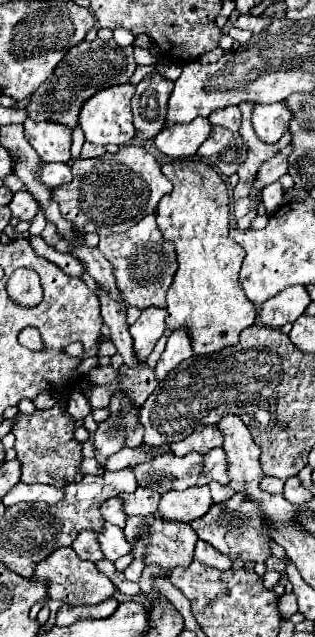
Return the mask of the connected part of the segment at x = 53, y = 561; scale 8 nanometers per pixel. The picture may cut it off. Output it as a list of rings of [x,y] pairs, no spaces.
[[[65,546],[55,550],[53,554],[49,554],[45,560],[35,564],[35,572],[33,572],[33,580],[45,582],[49,598],[53,600],[63,600],[71,606],[77,604],[99,604],[101,600],[107,600],[109,596],[113,596],[115,586],[111,584],[111,580],[101,574],[93,562],[87,560],[79,560],[77,554],[73,552],[73,548]]]

